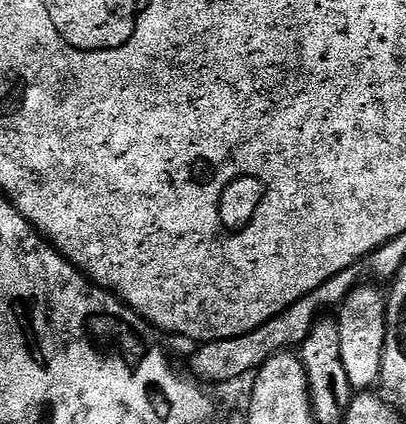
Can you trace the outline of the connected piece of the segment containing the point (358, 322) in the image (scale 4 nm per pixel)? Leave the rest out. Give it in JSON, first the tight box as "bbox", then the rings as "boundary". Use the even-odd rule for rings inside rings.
{"bbox":[336,283,386,391],"boundary":[[[359,283],[345,296],[336,314],[339,327],[339,355],[343,355],[343,368],[347,371],[349,386],[355,391],[369,391],[378,384],[385,342],[386,294],[380,293],[376,284],[365,284]]]}

